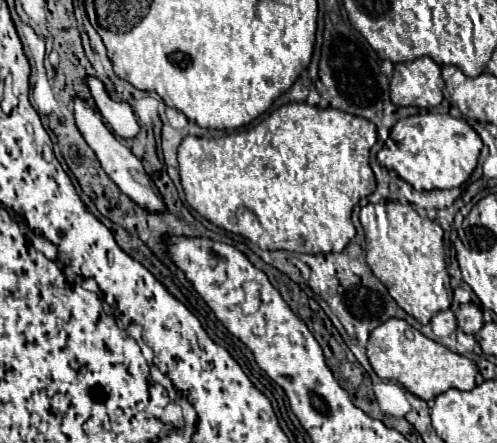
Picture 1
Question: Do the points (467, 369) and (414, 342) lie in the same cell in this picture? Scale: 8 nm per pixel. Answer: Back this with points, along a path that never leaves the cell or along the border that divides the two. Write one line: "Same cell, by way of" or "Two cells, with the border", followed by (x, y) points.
Same cell, by way of (439, 358)

